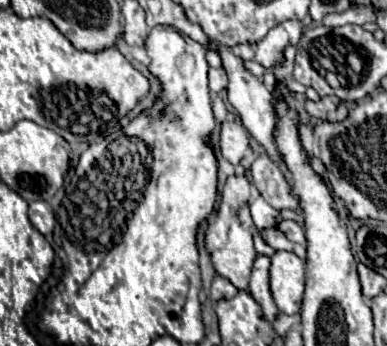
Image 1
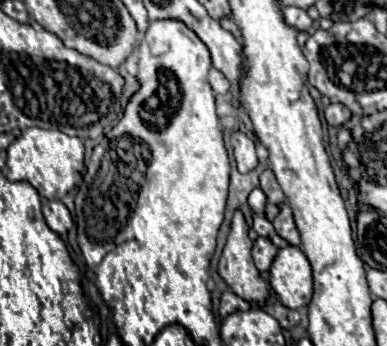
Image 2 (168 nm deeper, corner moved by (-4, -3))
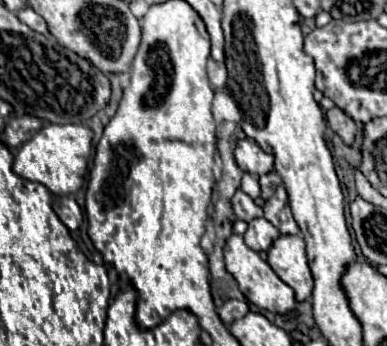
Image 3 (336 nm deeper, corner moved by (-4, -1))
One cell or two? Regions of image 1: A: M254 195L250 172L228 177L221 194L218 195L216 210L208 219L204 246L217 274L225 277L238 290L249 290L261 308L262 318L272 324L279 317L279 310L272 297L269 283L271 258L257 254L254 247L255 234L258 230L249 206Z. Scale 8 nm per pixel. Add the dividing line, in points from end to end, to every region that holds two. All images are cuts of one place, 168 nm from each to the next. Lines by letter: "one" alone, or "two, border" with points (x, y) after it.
A: two, border (257, 254), (250, 271), (249, 289)

